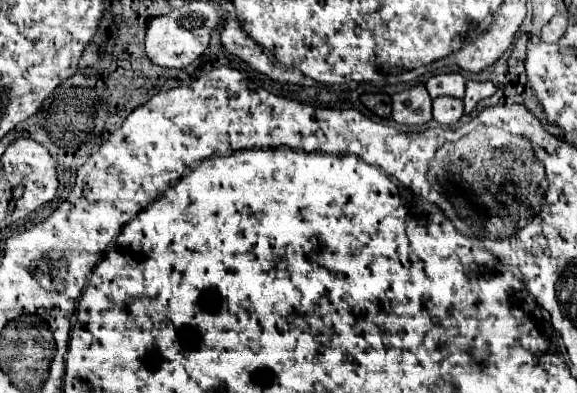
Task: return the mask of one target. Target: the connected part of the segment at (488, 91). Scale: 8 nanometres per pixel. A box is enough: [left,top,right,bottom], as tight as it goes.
[463,80,495,114]

